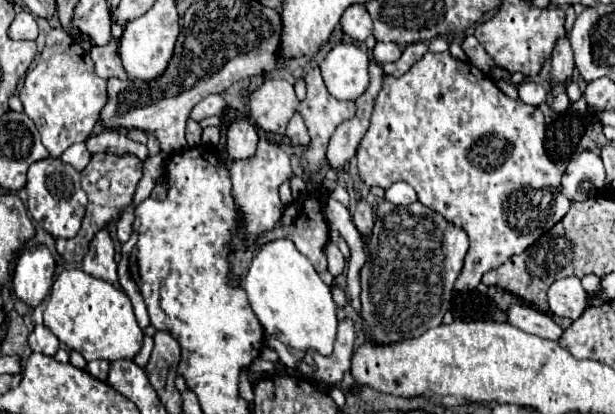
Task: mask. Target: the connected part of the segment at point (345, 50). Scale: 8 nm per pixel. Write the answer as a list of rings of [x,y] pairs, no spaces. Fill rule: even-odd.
[[[337,44],[321,62],[329,94],[337,100],[357,100],[369,84],[369,56],[355,44]]]

